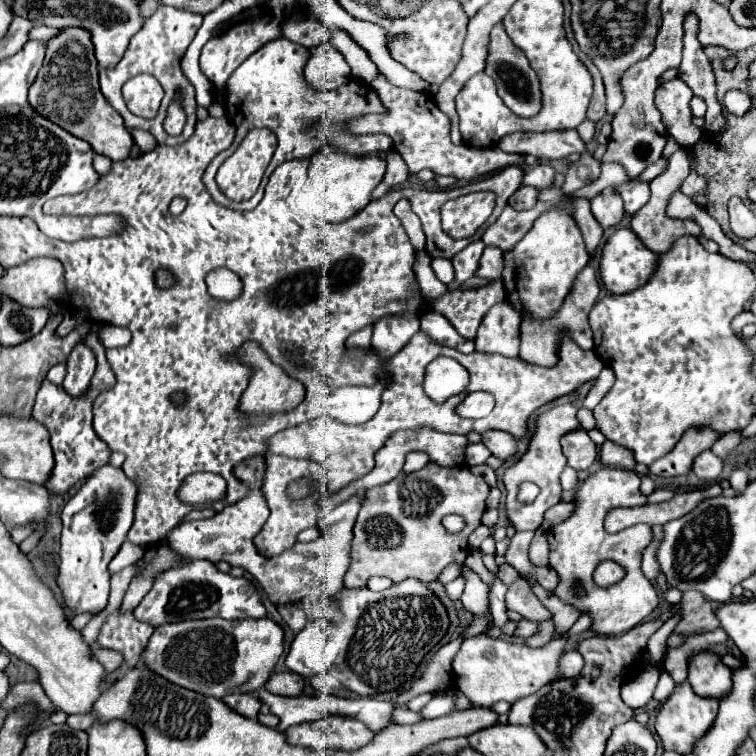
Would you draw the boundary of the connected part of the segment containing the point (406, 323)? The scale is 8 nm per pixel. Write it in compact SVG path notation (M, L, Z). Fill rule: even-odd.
M386 316L376 322L372 332L372 350L382 362L388 362L394 352L400 352L404 344L420 330L416 316Z

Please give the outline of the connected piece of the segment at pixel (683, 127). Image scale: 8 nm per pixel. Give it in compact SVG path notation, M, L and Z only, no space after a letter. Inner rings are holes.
M680 78L664 82L656 90L656 106L662 114L662 122L668 134L674 136L676 142L686 150L692 148L704 134L702 128L692 124L692 110L690 110L692 98L694 96L690 88Z

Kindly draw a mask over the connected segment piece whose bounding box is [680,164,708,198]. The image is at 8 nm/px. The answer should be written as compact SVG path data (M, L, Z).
M692 164L690 176L682 182L680 192L686 194L686 196L690 196L690 198L694 198L694 196L698 196L698 194L702 194L702 192L706 192L706 190L708 190L708 180L706 180L706 176L700 176L700 174L696 172L694 164Z

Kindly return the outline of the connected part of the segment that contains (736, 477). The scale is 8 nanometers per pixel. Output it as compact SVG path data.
M736 468L732 470L732 474L728 476L728 482L734 490L744 490L748 486L748 472L742 470L742 468Z

